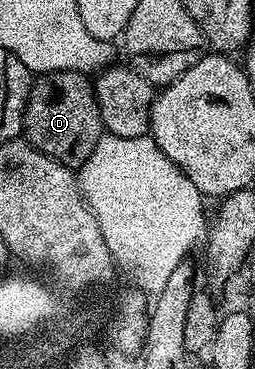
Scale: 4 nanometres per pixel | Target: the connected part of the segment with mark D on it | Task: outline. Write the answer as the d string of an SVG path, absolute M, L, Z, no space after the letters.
M76 70L41 73L28 94L22 127L30 145L48 158L69 168L84 163L104 132L91 77Z

